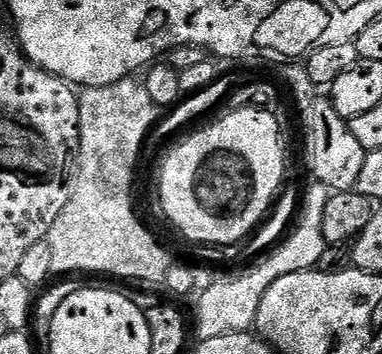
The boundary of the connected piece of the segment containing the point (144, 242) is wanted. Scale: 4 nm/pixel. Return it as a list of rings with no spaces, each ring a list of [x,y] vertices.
[[[127,77],[116,81],[112,85],[104,85],[103,87],[87,87],[79,94],[80,153],[78,154],[76,182],[73,184],[70,192],[68,205],[64,205],[60,217],[56,217],[56,221],[52,225],[48,236],[50,244],[52,245],[52,269],[55,273],[61,273],[61,271],[95,271],[98,275],[115,275],[118,279],[139,279],[142,283],[161,284],[165,280],[168,272],[170,272],[172,260],[170,260],[169,253],[158,244],[157,237],[138,220],[138,215],[134,212],[134,170],[138,167],[138,158],[142,155],[142,146],[148,143],[148,136],[153,132],[160,119],[160,109],[152,101],[152,97],[148,97],[148,89],[146,88],[145,82],[138,80],[137,83],[134,79],[137,78]]]

